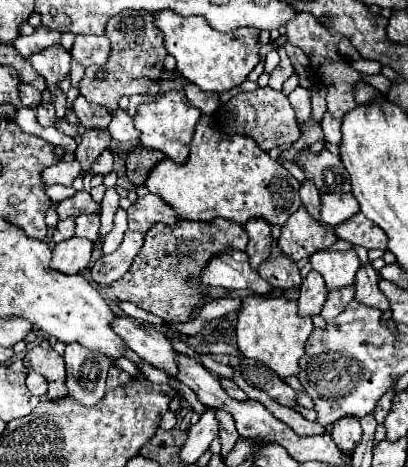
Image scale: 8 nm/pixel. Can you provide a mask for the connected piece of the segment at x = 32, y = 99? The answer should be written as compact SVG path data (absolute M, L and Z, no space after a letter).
M20 83L20 101L24 101L24 107L34 107L42 103L42 93L30 85Z

